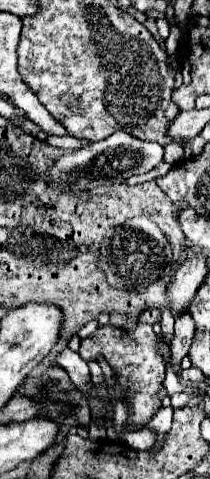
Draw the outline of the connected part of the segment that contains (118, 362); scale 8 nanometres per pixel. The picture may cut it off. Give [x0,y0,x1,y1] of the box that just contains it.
[79,325,165,429]

